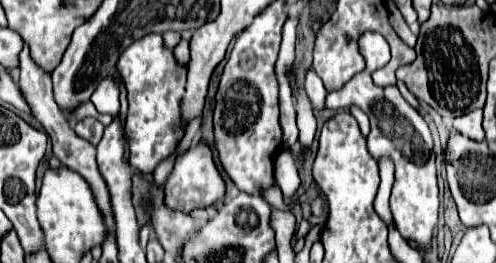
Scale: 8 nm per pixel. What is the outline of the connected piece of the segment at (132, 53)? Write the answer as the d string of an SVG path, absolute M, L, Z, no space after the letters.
M150 33L142 39L136 39L118 59L118 73L122 75L126 89L128 89L128 117L126 117L126 133L130 139L130 165L140 171L140 173L152 173L156 165L172 155L178 147L178 141L182 139L184 131L180 125L180 115L178 115L178 95L184 91L186 85L186 67L180 67L172 55L170 49L162 45L162 37L156 33Z

